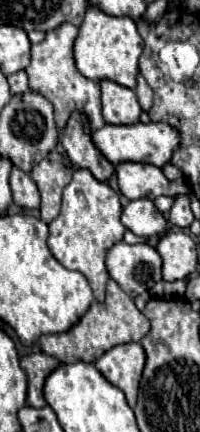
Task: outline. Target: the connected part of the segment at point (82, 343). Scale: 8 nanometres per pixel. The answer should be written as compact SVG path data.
M109 280L105 302L95 302L71 330L61 334L43 334L39 338L39 346L45 354L57 358L59 362L95 362L109 348L125 342L139 342L147 332L149 320L137 310L133 300L119 288L119 284Z

